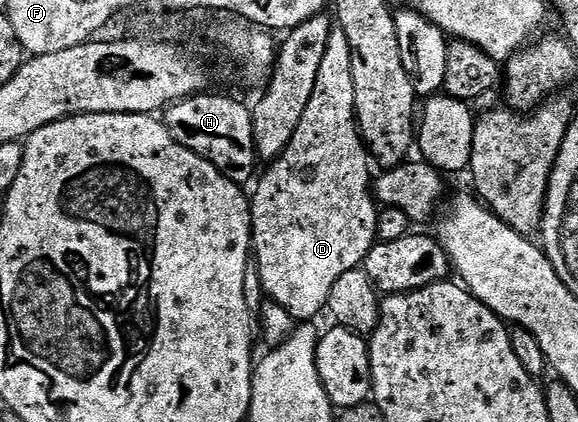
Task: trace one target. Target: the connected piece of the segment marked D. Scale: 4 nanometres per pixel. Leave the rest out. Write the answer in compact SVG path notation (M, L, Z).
M333 26L330 37L326 41L326 53L322 56L322 65L318 68L318 81L314 81L314 93L310 97L310 105L306 105L306 113L302 113L302 121L298 121L298 129L294 129L294 137L288 148L267 164L268 172L259 176L260 184L256 192L251 192L252 205L252 249L254 260L261 273L261 284L264 286L264 294L269 300L285 307L297 321L315 320L315 315L327 308L330 289L342 277L342 273L350 273L357 270L363 264L366 253L378 242L376 238L376 226L380 212L374 198L374 171L368 168L370 156L368 149L360 137L360 129L356 122L356 102L354 101L354 73L352 72L352 54L350 53L350 41L346 41L346 33L342 33L340 26Z

